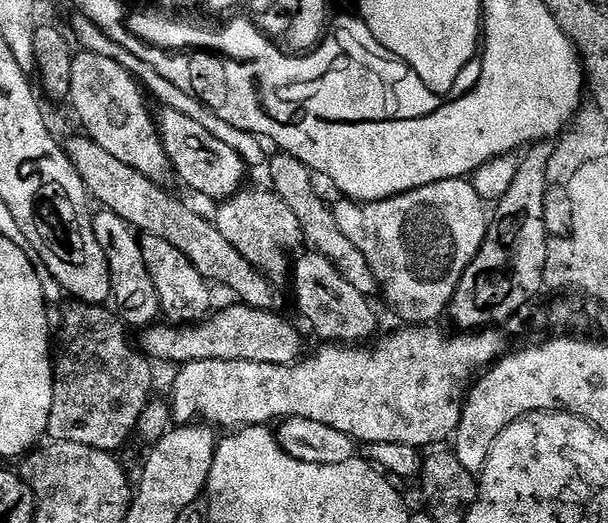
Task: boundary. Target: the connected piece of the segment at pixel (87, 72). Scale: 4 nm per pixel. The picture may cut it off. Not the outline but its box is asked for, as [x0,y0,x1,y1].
[69,51,170,185]

